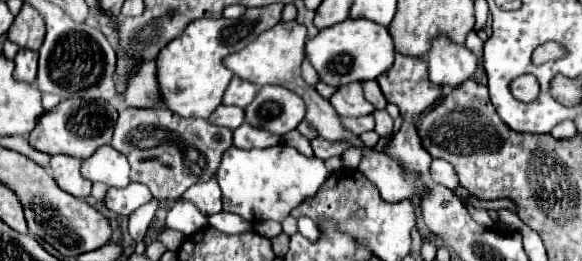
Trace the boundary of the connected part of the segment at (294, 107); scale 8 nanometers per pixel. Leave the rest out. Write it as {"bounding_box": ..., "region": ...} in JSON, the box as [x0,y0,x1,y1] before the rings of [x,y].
{"bounding_box":[245,86,305,136],"region":[[[261,86],[249,108],[245,108],[247,124],[277,136],[295,130],[303,118],[305,102],[283,86]]]}

